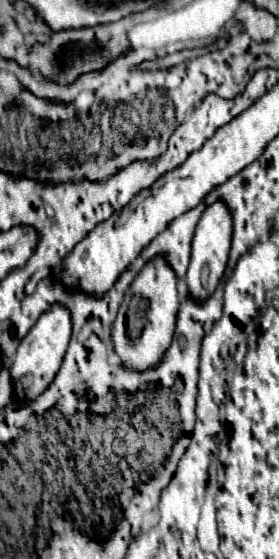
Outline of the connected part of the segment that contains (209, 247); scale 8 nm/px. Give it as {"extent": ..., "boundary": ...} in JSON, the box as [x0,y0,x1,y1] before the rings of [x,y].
{"extent":[187,201,231,301],"boundary":[[[215,201],[203,213],[197,223],[197,231],[193,237],[193,251],[191,251],[191,265],[187,271],[187,289],[191,297],[197,301],[205,301],[217,287],[229,259],[231,251],[231,211],[225,201]]]}

